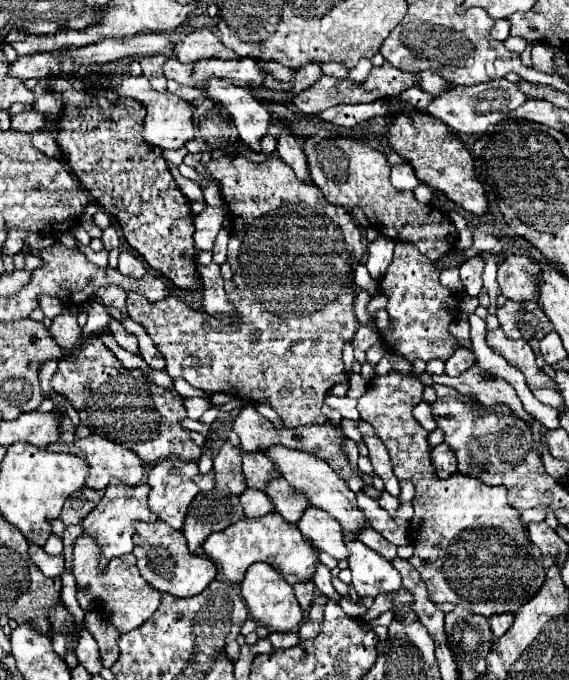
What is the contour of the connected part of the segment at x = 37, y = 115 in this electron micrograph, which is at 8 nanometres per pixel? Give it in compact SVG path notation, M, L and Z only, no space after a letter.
M26 110L26 112L20 112L12 118L12 130L20 130L20 132L36 132L36 130L44 130L46 126L46 114L42 112L36 112L36 110Z

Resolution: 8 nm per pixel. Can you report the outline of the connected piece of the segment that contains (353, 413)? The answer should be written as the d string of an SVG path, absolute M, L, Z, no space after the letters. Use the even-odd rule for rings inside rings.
M326 396L326 404L334 410L338 410L342 414L342 418L350 418L350 420L360 420L360 414L356 410L356 400L348 398L348 396Z

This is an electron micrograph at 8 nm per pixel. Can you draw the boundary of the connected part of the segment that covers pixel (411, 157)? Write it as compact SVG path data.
M398 114L394 116L392 128L388 130L390 146L402 154L412 166L422 184L432 186L434 190L442 192L448 200L462 206L472 214L486 214L488 212L488 198L474 174L474 160L460 138L448 130L448 126L428 114Z

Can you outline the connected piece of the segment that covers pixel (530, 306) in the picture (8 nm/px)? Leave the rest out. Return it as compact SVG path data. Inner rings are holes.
M506 302L496 310L496 318L508 338L542 340L552 332L552 322L538 302Z

